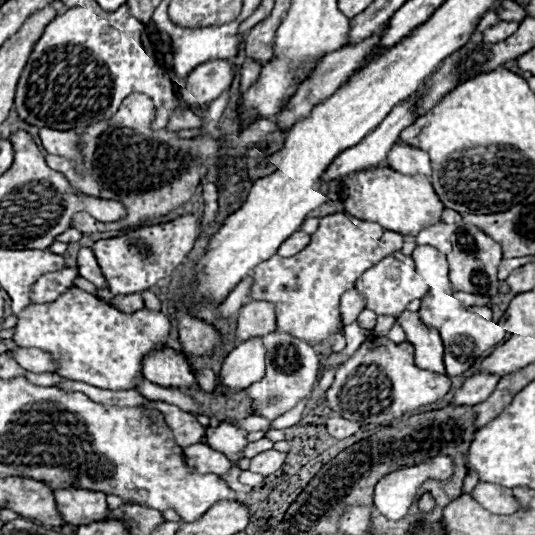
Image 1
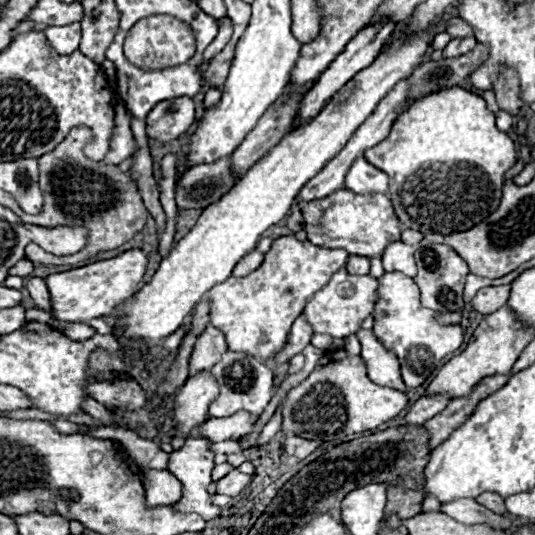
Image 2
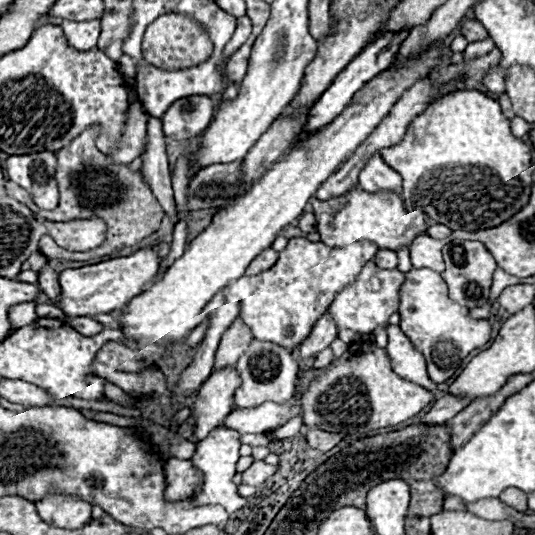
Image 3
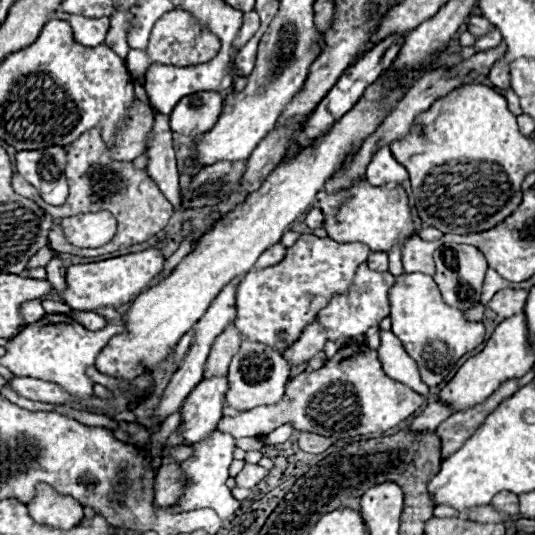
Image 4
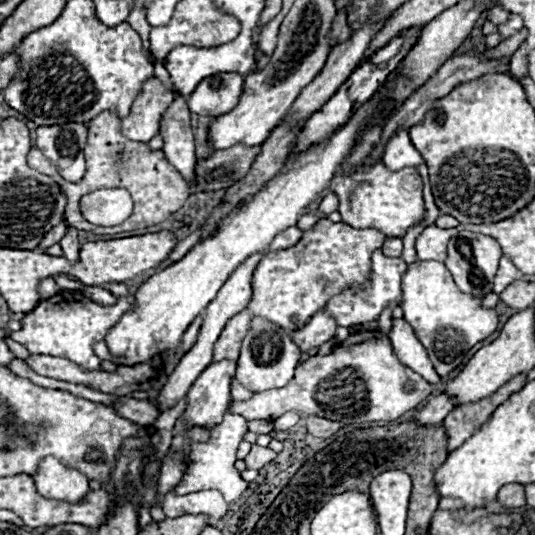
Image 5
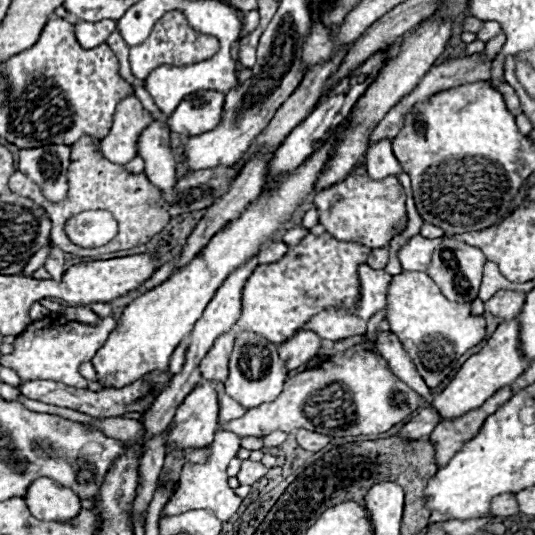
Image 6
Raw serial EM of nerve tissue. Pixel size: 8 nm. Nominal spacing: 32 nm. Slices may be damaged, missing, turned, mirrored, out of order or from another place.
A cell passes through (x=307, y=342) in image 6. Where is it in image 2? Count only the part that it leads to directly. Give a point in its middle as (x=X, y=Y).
(x=301, y=334)

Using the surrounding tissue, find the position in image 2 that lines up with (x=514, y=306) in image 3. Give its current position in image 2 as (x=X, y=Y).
(x=486, y=308)

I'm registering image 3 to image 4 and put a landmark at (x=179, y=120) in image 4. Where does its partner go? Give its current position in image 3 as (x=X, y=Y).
(x=171, y=124)

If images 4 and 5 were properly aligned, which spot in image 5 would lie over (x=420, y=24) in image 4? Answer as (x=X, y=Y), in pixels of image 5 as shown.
(x=442, y=13)

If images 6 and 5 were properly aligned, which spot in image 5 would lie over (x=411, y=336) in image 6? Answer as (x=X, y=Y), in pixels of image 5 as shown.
(x=423, y=324)

